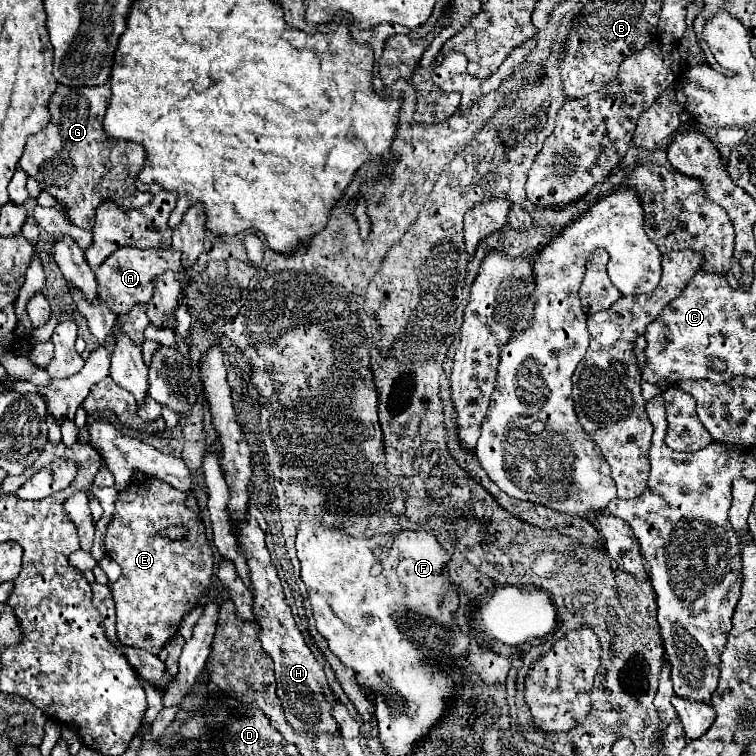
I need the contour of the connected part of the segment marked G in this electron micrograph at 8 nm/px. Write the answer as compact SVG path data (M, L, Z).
M58 85L48 125L28 139L20 159L26 175L34 177L44 191L62 201L72 223L80 229L94 227L94 211L108 197L114 197L124 209L146 205L152 199L152 193L140 193L134 185L136 175L144 167L144 147L132 141L112 141L104 133L102 119L110 97L110 85L80 89Z

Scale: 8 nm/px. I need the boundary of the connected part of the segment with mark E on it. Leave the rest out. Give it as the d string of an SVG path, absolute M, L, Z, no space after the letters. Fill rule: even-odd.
M142 479L130 483L126 491L118 493L114 503L114 513L106 529L104 551L110 559L114 559L122 567L122 575L116 583L110 585L114 601L116 601L116 635L124 647L146 649L154 655L178 633L178 625L184 615L188 615L200 601L200 597L210 587L214 553L206 537L206 529L202 519L192 513L186 505L186 493L174 489L172 485L156 479ZM168 525L184 525L188 527L188 535L184 541L170 541L162 535Z

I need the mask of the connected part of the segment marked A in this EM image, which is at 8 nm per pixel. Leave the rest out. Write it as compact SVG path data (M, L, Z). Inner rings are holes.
M120 247L112 257L108 257L96 271L96 283L98 283L98 297L108 303L110 309L116 309L118 313L128 313L138 303L148 303L154 293L154 279L162 275L164 271L180 271L180 253L172 247L162 249L136 249L136 247Z

